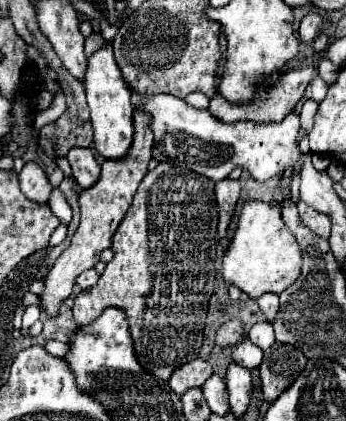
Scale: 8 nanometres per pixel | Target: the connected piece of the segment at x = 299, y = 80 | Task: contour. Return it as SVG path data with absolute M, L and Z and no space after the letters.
M305 66L305 68L297 68L297 70L289 70L287 74L283 74L283 76L279 78L279 82L277 82L267 94L263 94L261 98L255 98L255 100L247 102L245 108L231 106L231 102L223 100L223 96L217 92L217 94L211 98L211 102L209 102L209 112L211 112L213 116L217 116L221 122L279 122L279 120L283 120L283 118L289 114L289 110L293 110L295 104L301 100L303 92L305 92L307 84L313 80L313 76L315 76L313 66L309 66L309 68Z

